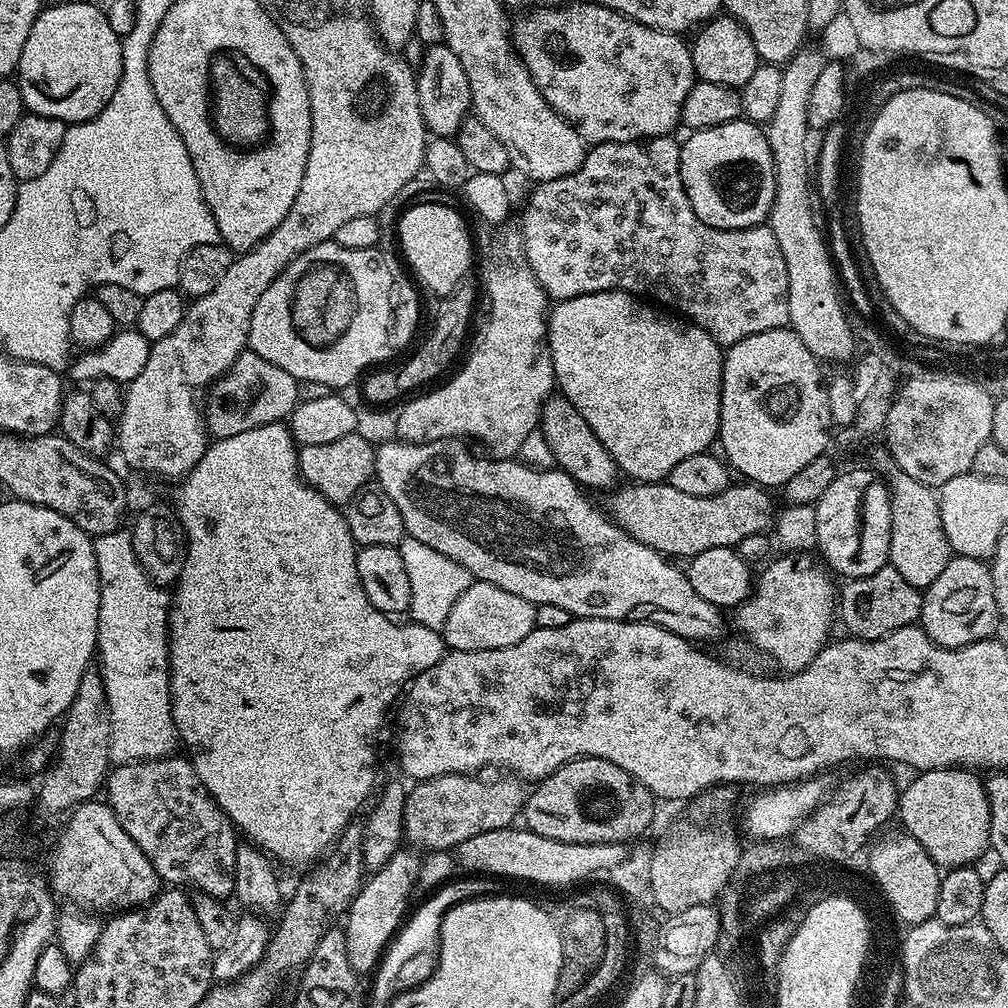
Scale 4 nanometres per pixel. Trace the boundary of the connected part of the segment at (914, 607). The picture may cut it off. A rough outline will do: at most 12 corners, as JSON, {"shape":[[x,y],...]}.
{"shape":[[886,566],[838,592],[847,635],[911,628],[921,589]]}

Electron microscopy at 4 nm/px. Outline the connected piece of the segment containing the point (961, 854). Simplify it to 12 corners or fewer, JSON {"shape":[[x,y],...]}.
{"shape":[[971,769],[917,773],[903,829],[941,869],[989,849],[990,808]]}

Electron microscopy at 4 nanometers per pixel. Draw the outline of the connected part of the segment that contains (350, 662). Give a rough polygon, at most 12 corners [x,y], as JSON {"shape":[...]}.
{"shape":[[287,423],[176,492],[179,743],[315,865],[446,651],[358,578]]}

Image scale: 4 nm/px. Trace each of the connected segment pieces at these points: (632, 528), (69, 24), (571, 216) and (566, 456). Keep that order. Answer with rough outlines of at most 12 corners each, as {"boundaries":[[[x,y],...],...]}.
{"boundaries":[[[628,482],[614,519],[668,558],[736,548],[774,524],[761,485],[694,498]],[[92,4],[45,7],[14,73],[31,115],[94,118],[122,78]],[[671,135],[539,181],[553,301],[630,292],[721,346],[789,327],[771,228],[711,228]],[[562,394],[538,431],[556,468],[581,488],[608,488],[618,469],[598,434]]]}

